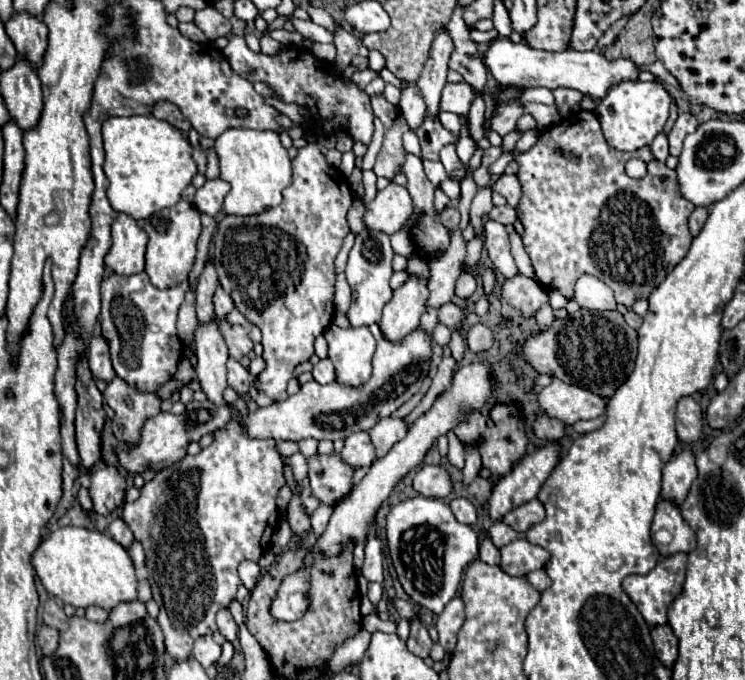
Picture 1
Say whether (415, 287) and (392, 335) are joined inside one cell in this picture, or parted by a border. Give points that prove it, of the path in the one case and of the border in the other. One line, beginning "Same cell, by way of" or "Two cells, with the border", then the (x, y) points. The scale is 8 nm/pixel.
Same cell, by way of (402, 311)

